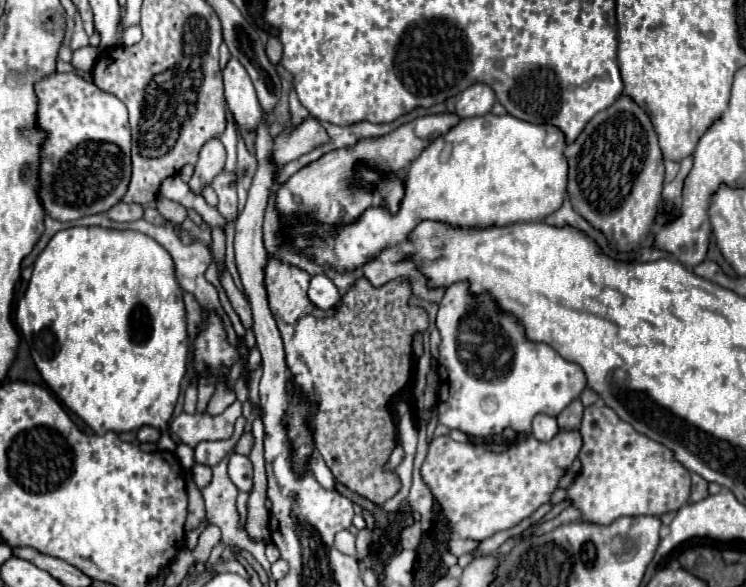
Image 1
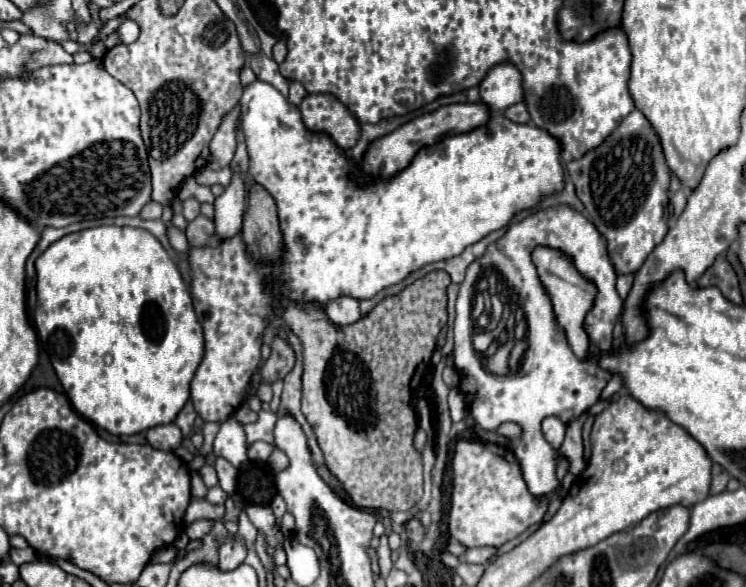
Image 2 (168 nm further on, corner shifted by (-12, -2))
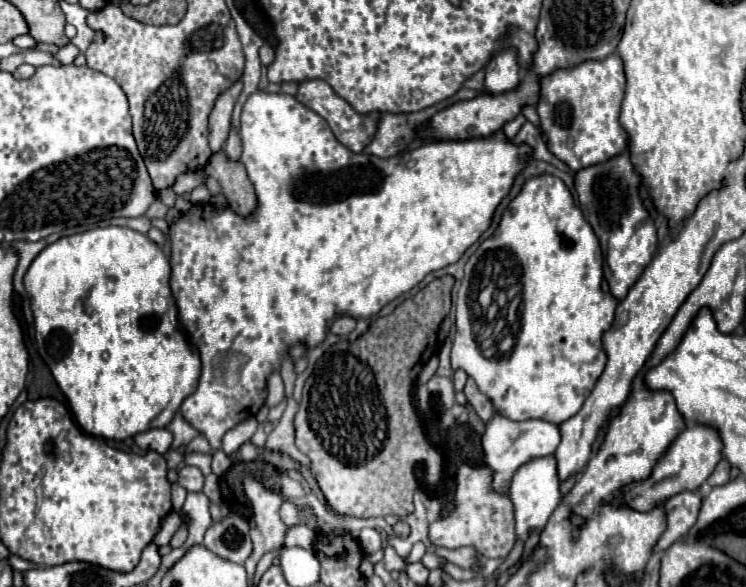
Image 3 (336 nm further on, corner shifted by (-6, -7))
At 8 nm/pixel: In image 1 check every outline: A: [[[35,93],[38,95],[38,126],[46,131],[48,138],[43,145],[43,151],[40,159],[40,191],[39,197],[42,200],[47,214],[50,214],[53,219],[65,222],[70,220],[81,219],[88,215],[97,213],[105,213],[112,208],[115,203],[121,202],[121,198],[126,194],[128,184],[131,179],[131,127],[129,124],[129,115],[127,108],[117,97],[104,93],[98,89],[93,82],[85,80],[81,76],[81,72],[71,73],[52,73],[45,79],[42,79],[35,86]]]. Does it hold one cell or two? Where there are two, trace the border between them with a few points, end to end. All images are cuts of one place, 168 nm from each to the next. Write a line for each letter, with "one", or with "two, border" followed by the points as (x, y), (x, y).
A: one

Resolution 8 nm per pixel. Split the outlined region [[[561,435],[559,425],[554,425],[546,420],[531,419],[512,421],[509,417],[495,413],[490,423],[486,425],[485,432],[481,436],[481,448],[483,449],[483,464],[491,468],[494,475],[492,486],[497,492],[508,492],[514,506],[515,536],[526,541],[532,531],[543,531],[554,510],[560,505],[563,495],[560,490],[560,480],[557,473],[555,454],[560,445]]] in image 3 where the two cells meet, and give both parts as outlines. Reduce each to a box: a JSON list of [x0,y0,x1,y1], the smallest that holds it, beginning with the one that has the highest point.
[[481,413,560,492],[508,455,563,541]]

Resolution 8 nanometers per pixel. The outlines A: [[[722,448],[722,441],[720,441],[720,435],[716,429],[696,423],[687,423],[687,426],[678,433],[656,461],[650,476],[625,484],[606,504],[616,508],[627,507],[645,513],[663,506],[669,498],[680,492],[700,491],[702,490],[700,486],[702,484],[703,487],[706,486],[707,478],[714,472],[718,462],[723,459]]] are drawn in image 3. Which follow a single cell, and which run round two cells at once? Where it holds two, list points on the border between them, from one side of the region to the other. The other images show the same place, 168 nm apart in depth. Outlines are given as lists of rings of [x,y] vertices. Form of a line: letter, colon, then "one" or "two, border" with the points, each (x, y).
A: one

